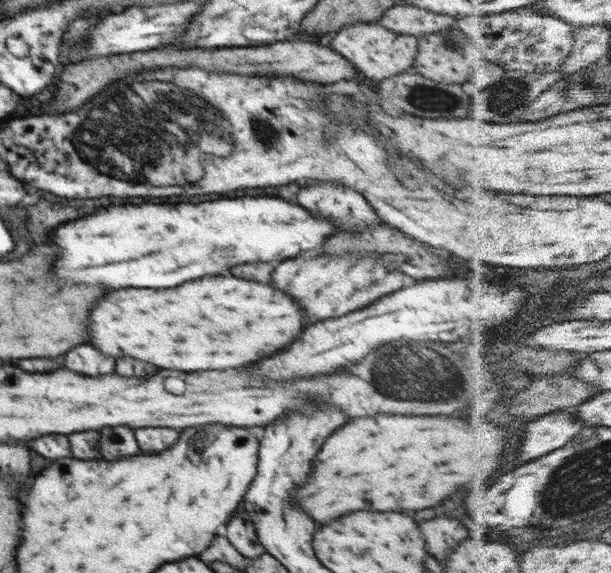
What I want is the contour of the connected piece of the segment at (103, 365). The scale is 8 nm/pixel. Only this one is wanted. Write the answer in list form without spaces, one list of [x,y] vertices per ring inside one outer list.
[[[90,345],[74,347],[64,357],[64,367],[82,375],[108,375],[114,371],[114,359],[104,357],[100,351],[90,349]]]

